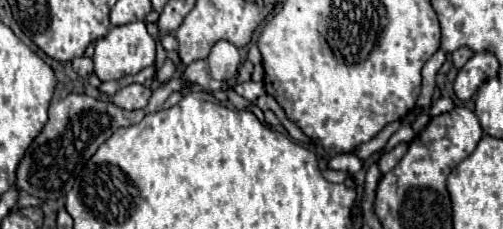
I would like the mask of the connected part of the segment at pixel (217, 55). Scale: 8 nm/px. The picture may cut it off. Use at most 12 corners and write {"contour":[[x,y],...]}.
{"contour":[[218,41],[208,55],[212,77],[232,81],[240,65],[238,49]]}

